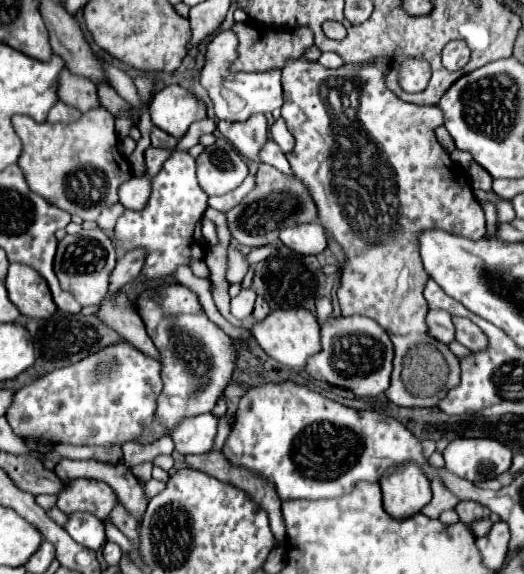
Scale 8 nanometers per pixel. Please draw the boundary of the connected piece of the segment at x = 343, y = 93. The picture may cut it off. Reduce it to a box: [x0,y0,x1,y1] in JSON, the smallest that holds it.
[282,56,486,406]

